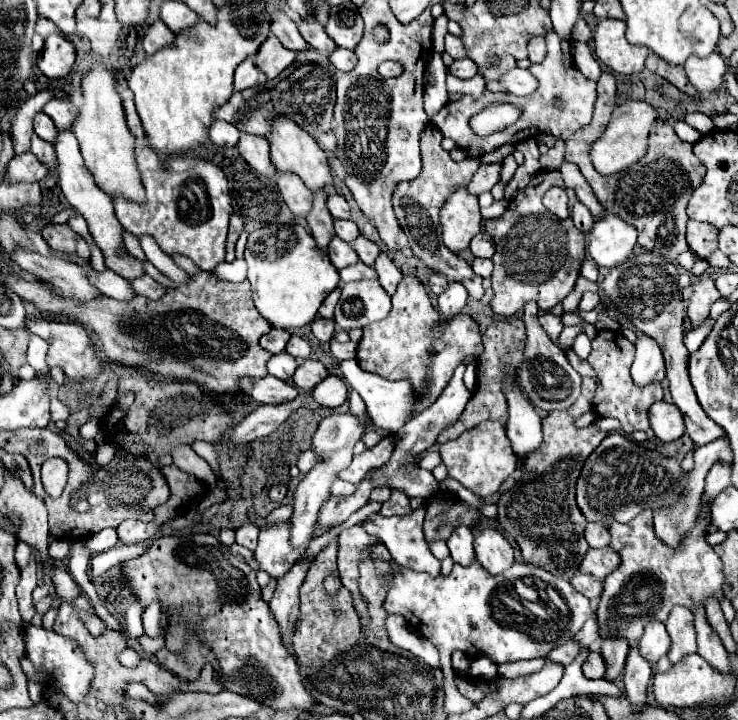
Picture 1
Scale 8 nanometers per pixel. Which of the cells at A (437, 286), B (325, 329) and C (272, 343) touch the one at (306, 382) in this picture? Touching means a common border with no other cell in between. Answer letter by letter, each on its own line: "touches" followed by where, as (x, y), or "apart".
A: apart
B: apart
C: apart

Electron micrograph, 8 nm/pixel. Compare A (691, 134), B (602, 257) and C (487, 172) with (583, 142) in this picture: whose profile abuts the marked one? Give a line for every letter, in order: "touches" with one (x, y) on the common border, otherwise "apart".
A: touches (678, 136)
B: touches (628, 224)
C: apart

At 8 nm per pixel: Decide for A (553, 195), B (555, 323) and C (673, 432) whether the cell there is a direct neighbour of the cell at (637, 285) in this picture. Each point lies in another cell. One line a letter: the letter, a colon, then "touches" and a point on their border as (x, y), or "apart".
A: apart
B: apart
C: touches (681, 415)

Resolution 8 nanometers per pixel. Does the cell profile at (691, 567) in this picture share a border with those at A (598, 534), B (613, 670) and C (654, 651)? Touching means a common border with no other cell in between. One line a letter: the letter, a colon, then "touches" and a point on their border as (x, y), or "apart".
A: touches (610, 536)
B: touches (618, 638)
C: touches (647, 625)

